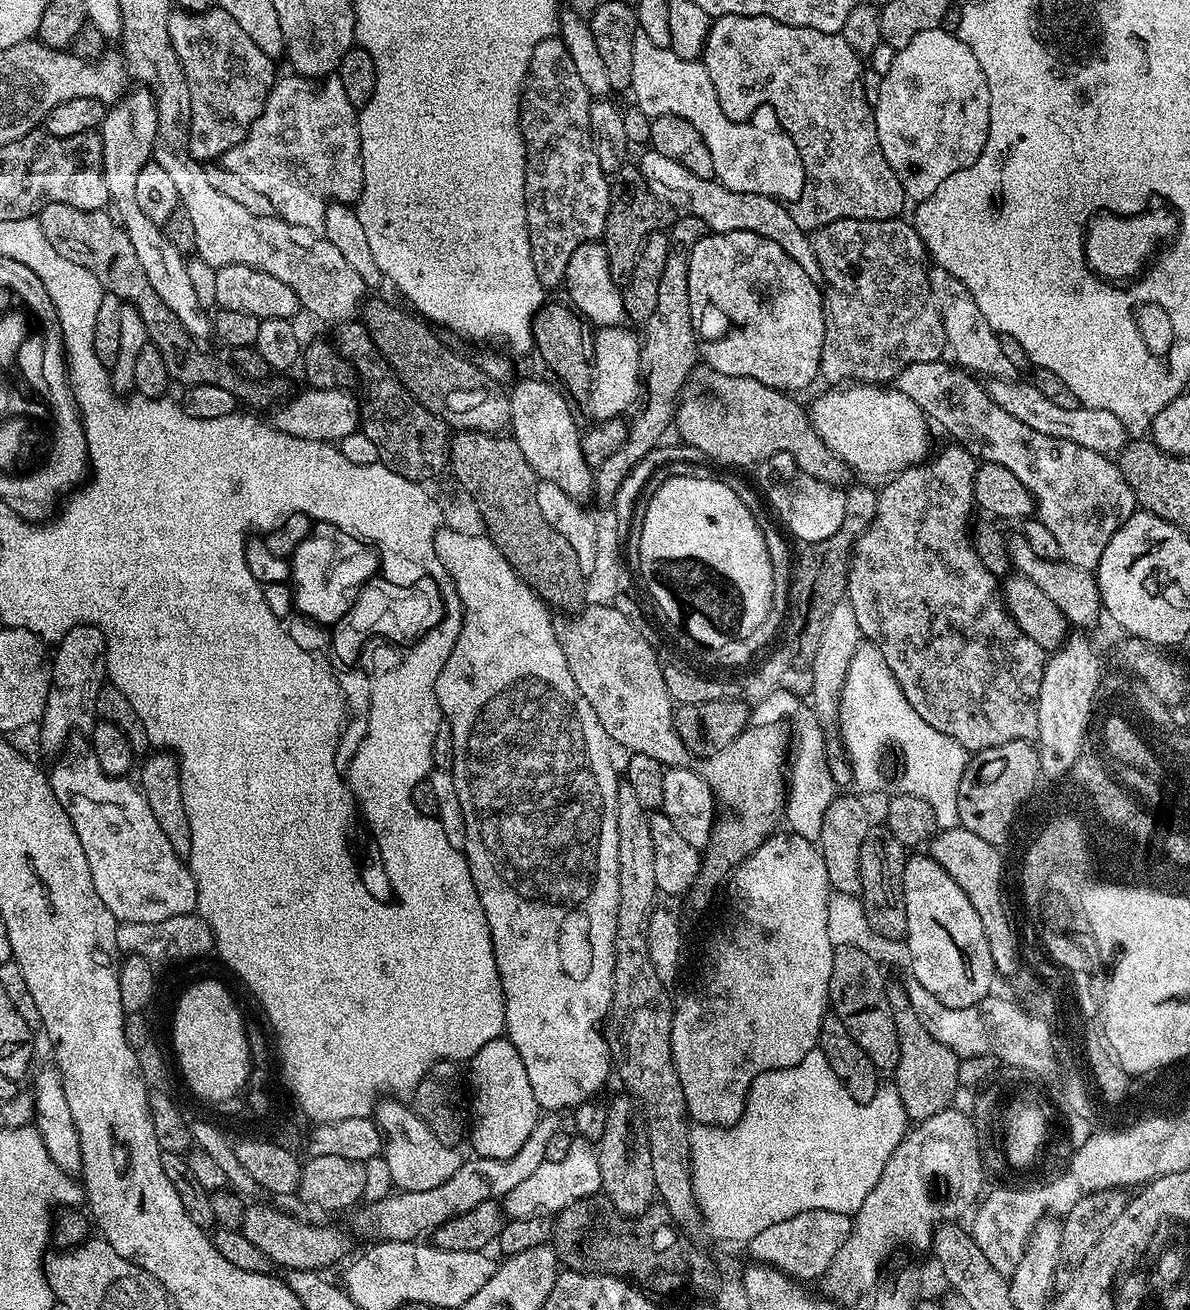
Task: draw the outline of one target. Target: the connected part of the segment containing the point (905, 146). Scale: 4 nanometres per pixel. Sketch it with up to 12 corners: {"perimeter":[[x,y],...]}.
{"perimeter":[[955,31],[897,51],[874,105],[905,197],[978,162],[990,90]]}

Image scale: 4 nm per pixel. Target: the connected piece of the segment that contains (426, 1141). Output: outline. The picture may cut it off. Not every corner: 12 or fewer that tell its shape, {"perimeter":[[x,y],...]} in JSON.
{"perimeter":[[381,1099],[374,1119],[399,1191],[434,1190],[462,1156],[415,1108]]}

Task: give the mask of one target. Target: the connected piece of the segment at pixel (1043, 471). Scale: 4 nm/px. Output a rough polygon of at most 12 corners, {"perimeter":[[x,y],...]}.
{"perimeter":[[914,362],[894,387],[1032,495],[1092,572],[1138,511],[1111,455],[1038,434],[973,373]]}

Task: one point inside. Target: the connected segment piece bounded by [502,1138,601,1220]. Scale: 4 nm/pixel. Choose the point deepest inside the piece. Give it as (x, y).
(555, 1185)

